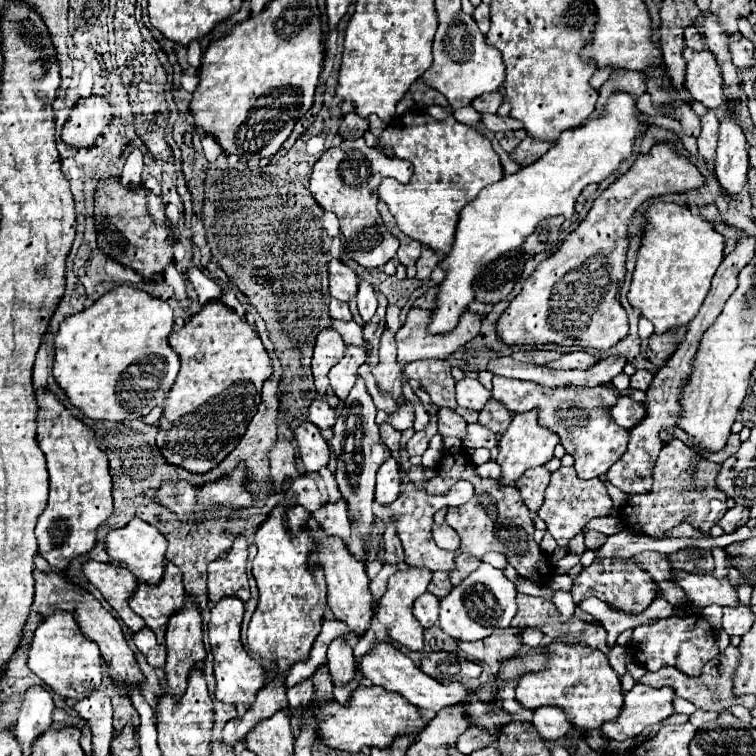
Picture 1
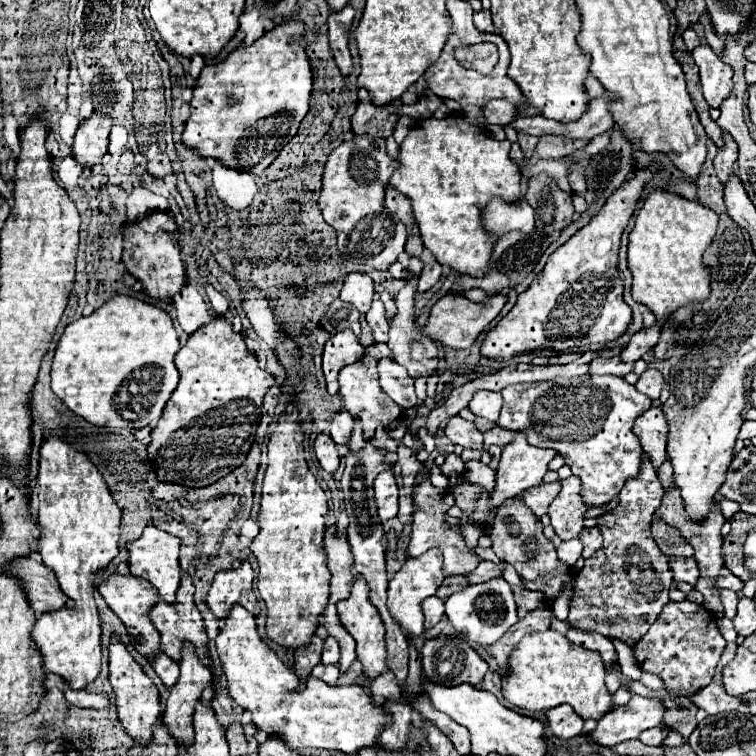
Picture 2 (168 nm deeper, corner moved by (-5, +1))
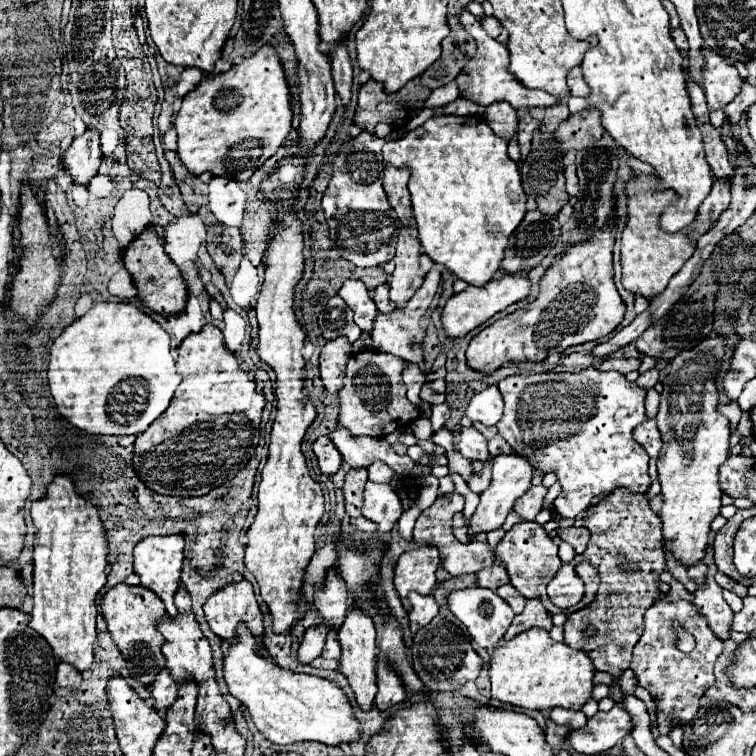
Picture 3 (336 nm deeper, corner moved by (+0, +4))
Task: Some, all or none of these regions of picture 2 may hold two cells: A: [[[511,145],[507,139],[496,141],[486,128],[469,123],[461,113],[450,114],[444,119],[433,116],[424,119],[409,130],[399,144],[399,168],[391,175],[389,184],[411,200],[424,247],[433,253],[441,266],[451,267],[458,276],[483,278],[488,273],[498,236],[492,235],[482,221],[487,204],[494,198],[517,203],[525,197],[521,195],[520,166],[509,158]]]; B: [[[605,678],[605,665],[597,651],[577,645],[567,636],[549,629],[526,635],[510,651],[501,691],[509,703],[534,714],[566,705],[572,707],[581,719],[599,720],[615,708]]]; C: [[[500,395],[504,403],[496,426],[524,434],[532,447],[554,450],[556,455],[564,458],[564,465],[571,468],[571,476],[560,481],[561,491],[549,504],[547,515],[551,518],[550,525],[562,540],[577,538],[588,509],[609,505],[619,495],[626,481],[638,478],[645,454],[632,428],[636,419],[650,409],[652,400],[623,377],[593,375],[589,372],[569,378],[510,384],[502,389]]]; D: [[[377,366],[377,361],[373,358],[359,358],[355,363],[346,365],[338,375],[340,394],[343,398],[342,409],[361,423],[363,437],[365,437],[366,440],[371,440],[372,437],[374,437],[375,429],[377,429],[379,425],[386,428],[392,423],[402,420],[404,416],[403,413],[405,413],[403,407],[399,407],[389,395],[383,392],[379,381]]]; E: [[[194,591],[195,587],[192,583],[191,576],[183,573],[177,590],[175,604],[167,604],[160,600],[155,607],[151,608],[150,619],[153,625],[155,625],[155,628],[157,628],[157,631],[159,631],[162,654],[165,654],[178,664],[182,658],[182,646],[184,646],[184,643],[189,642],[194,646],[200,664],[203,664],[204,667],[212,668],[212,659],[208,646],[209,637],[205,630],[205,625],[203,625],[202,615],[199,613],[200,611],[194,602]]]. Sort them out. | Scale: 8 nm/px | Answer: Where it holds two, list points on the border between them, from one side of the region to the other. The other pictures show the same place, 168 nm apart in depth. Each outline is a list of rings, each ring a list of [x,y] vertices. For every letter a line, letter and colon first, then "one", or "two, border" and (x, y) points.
A: one
B: one
C: two, border (572, 474), (579, 479), (579, 498), (589, 508)
D: one
E: one

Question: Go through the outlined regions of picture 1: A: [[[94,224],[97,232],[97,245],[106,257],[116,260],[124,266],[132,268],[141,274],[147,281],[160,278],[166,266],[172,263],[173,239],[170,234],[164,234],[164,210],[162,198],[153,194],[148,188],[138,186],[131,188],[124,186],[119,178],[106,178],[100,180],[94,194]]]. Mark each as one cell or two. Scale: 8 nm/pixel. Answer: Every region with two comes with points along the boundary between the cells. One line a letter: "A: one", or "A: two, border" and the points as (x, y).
A: one

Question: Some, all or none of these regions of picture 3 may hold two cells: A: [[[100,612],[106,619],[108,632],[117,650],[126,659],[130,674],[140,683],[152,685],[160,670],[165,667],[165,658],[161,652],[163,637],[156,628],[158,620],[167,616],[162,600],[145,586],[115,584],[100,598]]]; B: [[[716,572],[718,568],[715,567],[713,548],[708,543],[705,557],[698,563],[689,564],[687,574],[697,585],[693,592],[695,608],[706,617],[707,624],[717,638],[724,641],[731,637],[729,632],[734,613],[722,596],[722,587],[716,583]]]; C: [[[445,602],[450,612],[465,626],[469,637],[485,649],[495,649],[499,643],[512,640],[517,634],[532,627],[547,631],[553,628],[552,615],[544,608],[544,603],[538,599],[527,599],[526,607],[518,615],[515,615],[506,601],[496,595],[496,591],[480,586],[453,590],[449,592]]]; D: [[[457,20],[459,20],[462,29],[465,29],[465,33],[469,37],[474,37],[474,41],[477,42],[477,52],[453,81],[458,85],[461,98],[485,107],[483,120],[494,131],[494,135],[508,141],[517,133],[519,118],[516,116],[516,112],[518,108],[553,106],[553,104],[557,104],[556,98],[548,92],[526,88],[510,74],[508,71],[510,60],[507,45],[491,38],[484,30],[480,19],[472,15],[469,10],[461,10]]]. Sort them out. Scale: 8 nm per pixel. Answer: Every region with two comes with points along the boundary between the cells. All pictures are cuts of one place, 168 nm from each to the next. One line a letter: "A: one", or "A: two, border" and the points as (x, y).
A: one
B: two, border (700, 561), (705, 565), (706, 573), (704, 581), (697, 585)
C: two, border (515, 615), (505, 630), (501, 641)
D: two, border (485, 107), (496, 100), (503, 100), (516, 109)

